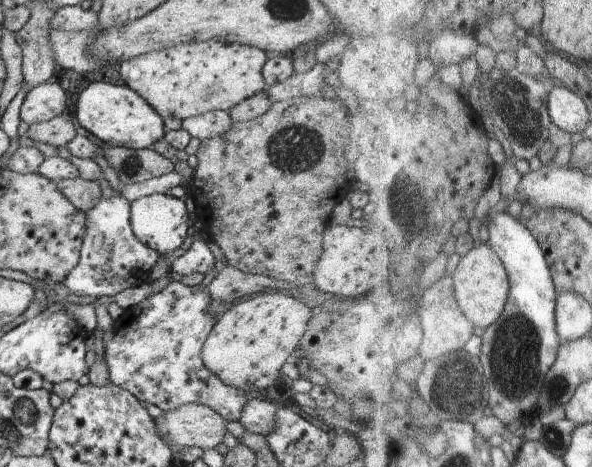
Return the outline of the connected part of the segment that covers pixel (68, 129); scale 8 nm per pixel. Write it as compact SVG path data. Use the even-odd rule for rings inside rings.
M65 113L49 121L29 125L26 135L36 142L44 142L54 147L66 146L76 136L76 126L68 118L68 113Z

